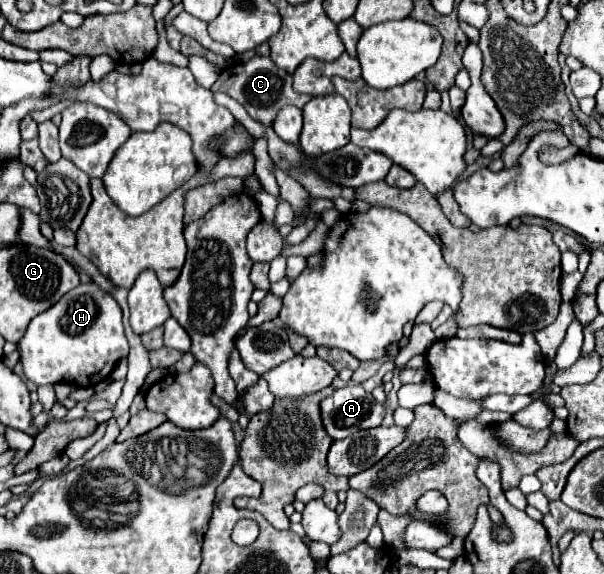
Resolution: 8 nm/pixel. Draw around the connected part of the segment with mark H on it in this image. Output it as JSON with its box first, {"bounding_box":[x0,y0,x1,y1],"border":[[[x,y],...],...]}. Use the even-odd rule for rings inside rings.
{"bounding_box":[19,284,129,386],"border":[[[79,284],[57,304],[37,314],[19,342],[25,376],[37,386],[71,382],[75,386],[97,386],[107,380],[115,364],[129,354],[121,322],[121,308],[115,298],[97,284]]]}

